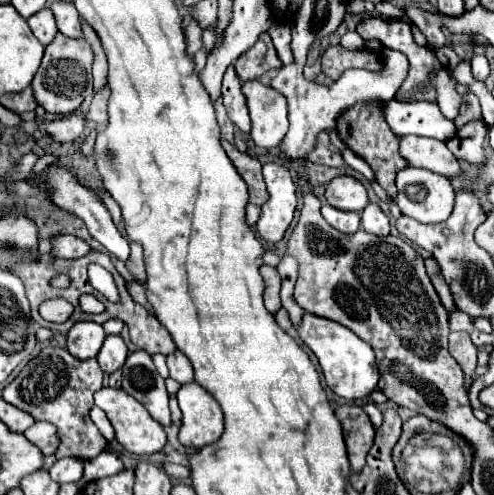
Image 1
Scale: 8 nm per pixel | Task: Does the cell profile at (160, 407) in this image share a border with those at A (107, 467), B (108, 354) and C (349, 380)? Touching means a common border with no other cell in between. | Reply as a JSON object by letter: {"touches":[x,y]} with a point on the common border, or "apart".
{"A":"apart","B":{"touches":[125,361]},"C":"apart"}

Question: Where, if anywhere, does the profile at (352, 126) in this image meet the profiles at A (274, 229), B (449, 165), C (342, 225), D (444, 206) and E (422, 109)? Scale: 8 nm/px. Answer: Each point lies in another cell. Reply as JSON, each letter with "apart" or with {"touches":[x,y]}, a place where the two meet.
{"A":"apart","B":{"touches":[400,152]},"C":"apart","D":{"touches":[395,180]},"E":{"touches":[387,123]}}

